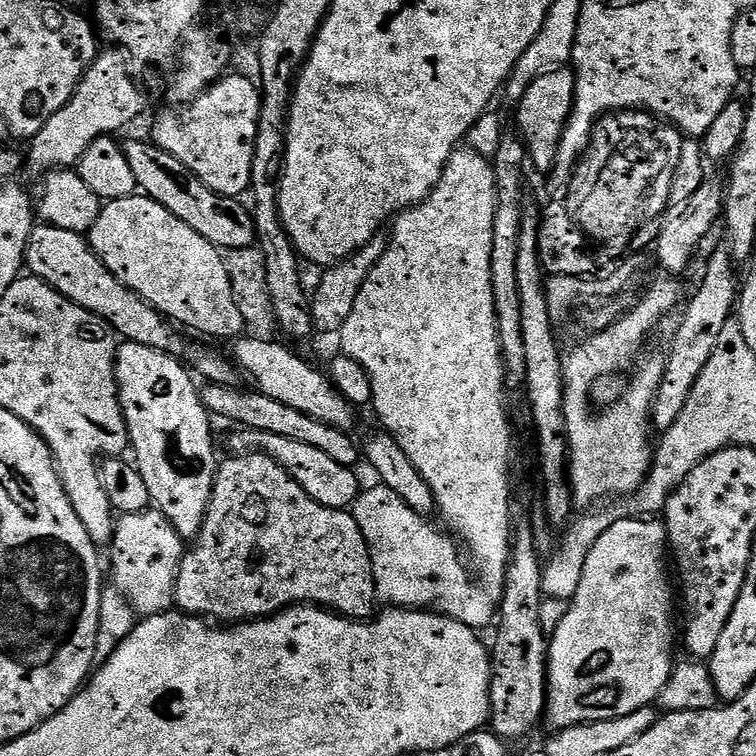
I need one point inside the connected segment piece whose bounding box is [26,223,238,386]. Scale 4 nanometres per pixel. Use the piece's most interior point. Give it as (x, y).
(66, 261)

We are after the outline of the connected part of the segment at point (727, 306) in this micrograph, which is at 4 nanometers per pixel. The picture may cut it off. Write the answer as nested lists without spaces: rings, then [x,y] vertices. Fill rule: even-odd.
[[[727,250],[714,253],[704,268],[704,277],[701,278],[696,293],[689,300],[687,297],[686,303],[683,305],[684,317],[681,318],[680,325],[677,326],[676,333],[672,336],[668,357],[663,357],[664,377],[660,379],[660,385],[652,403],[650,423],[657,433],[663,434],[666,430],[670,430],[670,426],[674,426],[674,422],[678,422],[678,414],[682,414],[682,406],[686,406],[686,398],[690,398],[690,390],[694,390],[694,382],[698,382],[698,374],[702,374],[706,362],[710,362],[710,354],[714,354],[714,345],[718,343],[718,338],[726,327],[726,322],[733,319],[734,313],[737,311],[738,280],[736,284],[736,271],[738,271],[738,265]]]

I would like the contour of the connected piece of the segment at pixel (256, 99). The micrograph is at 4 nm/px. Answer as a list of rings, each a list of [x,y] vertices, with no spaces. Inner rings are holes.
[[[225,75],[187,106],[168,106],[152,124],[151,143],[174,154],[210,190],[243,197],[252,186],[254,146],[258,138],[262,93],[255,79]]]

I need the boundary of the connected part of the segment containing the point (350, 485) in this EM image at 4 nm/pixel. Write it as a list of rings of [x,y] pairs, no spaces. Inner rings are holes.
[[[250,428],[236,430],[232,436],[232,448],[231,451],[236,454],[261,452],[274,458],[274,462],[285,468],[294,478],[294,482],[298,482],[298,486],[302,486],[302,490],[306,490],[306,494],[310,494],[314,502],[322,502],[322,506],[348,510],[360,497],[362,483],[360,484],[359,478],[355,476],[357,473],[342,466],[342,462],[334,462],[334,458],[322,454],[322,450],[317,450],[315,446],[294,442],[294,438],[282,438],[282,434],[259,432]]]

